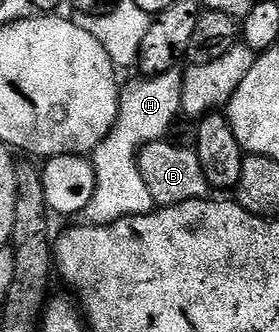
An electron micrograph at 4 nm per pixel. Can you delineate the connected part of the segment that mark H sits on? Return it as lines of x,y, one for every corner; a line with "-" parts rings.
177,68
159,77
142,77
131,85
123,84
118,94
118,118
112,131
96,146
92,164
96,175
96,191
84,214
87,225
110,225
125,217
153,213
156,206
148,183
140,175
138,154
146,145
163,140
170,124
182,113
182,78

